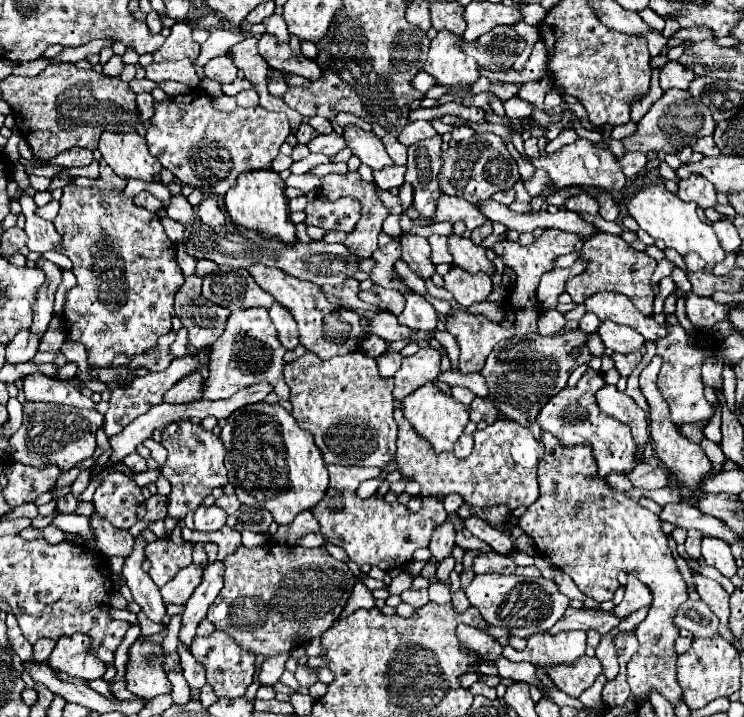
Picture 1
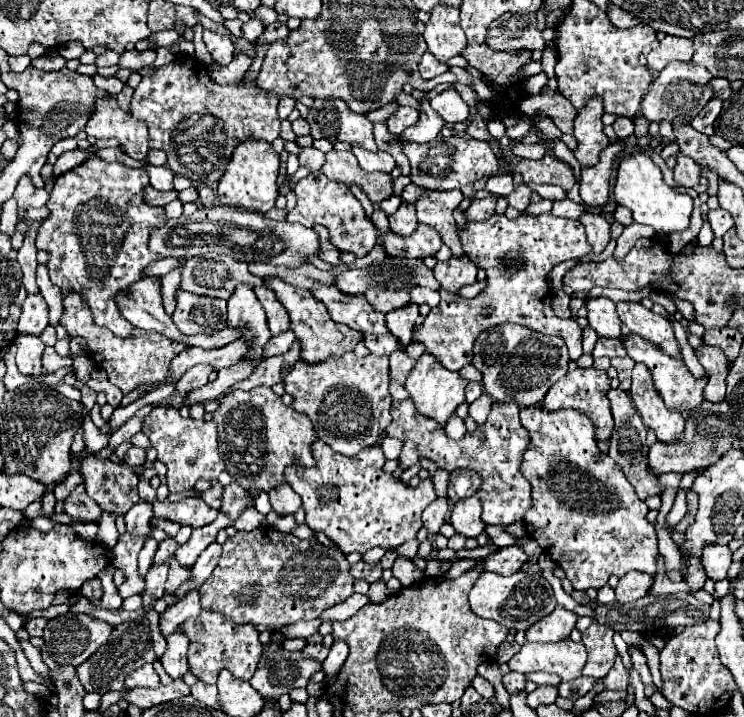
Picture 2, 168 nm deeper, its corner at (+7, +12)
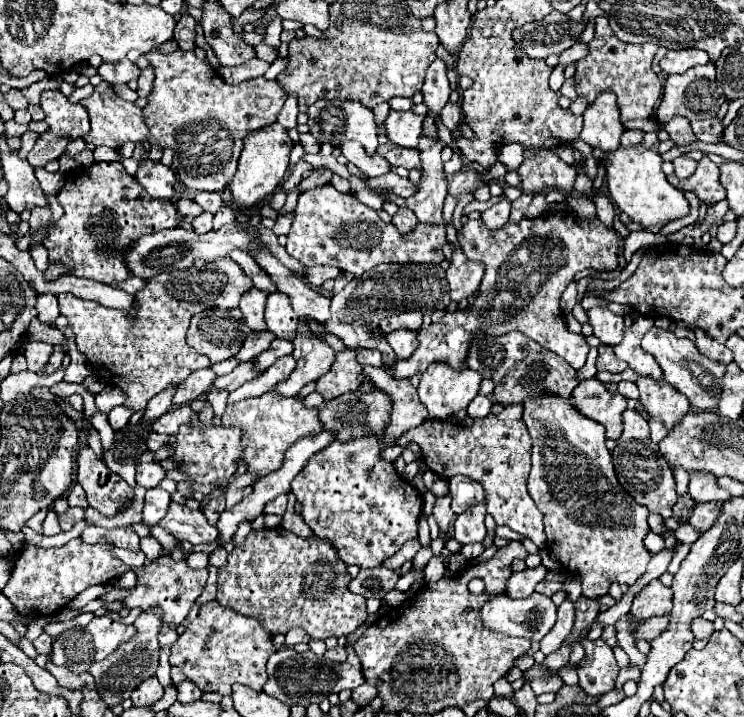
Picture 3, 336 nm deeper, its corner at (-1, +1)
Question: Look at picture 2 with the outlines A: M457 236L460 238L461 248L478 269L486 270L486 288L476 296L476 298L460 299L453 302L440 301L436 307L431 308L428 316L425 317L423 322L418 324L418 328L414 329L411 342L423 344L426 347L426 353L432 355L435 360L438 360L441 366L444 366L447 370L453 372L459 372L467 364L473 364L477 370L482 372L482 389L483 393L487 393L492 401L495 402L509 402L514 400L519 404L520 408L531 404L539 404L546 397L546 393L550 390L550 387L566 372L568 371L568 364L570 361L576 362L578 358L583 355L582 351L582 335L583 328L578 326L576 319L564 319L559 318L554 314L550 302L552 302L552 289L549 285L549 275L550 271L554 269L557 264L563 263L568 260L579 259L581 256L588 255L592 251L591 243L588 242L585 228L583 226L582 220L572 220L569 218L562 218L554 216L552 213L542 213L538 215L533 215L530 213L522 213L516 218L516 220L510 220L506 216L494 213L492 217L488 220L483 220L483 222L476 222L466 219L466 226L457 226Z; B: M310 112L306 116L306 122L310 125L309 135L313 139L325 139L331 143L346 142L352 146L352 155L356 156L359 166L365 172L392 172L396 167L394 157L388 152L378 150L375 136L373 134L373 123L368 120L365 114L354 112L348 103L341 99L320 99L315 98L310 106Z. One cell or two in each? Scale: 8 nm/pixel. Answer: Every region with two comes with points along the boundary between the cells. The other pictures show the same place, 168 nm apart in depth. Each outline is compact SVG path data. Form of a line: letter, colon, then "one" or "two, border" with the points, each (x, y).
A: two, border (571, 360), (567, 347), (557, 335), (503, 321), (484, 329), (475, 338), (471, 363)
B: two, border (351, 144), (359, 143), (369, 151), (378, 150)

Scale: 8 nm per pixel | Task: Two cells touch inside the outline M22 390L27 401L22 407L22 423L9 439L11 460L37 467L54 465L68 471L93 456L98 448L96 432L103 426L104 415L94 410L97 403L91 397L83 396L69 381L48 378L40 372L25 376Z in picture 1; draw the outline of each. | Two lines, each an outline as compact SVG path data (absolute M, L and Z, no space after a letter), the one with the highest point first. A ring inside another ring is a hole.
M40 372L25 376L22 390L28 402L49 402L80 409L95 409L97 406L91 397L83 396L69 381L48 378Z
M24 402L22 407L23 420L20 427L15 428L9 439L11 460L29 464L30 466L41 467L43 465L54 465L61 471L68 471L83 460L93 456L96 445L96 432L102 428L104 415L94 409L80 409L67 407L67 405L53 404L49 402Z

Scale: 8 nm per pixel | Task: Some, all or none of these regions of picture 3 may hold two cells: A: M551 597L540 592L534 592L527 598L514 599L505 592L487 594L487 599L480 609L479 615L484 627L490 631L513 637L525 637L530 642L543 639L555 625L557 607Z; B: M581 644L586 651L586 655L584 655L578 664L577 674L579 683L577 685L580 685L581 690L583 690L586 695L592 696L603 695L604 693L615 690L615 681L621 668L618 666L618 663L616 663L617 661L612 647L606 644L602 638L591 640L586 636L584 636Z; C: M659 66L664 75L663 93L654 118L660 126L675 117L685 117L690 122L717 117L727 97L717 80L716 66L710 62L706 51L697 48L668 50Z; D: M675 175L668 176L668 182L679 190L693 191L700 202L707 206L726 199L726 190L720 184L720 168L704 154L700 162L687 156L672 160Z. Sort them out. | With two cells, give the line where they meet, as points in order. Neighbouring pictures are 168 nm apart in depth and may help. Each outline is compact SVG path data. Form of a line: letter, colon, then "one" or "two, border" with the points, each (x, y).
A: one
B: one
C: two, border (709, 62), (695, 64), (684, 72), (664, 76)
D: two, border (698, 163), (695, 170), (687, 178), (678, 179), (675, 175)

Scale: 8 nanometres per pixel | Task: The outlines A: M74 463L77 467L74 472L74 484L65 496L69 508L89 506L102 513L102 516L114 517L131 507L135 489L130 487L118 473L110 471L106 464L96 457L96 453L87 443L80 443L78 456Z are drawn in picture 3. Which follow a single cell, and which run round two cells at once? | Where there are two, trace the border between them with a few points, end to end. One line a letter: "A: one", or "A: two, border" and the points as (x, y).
A: two, border (74, 481), (82, 487), (89, 505)

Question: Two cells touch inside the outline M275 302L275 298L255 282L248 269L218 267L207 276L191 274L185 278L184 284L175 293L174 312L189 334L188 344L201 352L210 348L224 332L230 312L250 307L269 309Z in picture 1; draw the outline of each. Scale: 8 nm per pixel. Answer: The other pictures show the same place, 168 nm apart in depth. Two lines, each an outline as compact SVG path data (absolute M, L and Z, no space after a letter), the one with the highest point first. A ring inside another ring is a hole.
M218 267L203 277L203 296L230 312L250 307L271 308L275 298L263 291L248 269Z
M191 274L174 297L174 312L189 334L188 344L200 352L221 336L230 316L229 309L212 304L203 296L202 287L203 277Z

